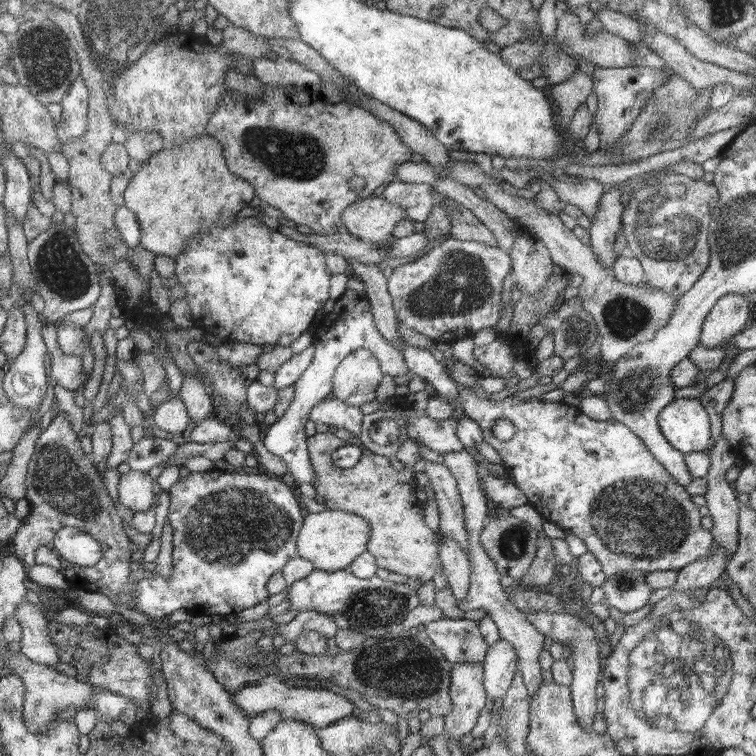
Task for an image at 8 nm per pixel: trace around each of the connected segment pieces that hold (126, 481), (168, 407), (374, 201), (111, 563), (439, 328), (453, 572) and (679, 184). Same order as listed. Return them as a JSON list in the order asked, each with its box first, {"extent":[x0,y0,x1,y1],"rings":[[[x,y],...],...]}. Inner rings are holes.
[{"extent":[118,470,154,512],"rings":[[[132,470],[119,477],[118,502],[133,512],[148,510],[152,504],[154,478],[148,472]]]},{"extent":[152,395,191,434],"rings":[[[178,395],[156,406],[152,418],[156,428],[170,432],[170,434],[183,433],[191,421],[186,405],[183,404]]]},{"extent":[344,195,406,245],"rings":[[[382,195],[363,198],[344,210],[344,222],[348,233],[362,241],[376,245],[389,243],[393,238],[393,231],[404,218],[406,216],[403,206],[391,204]]]},{"extent":[9,411,137,608],"rings":[[[59,411],[52,418],[48,428],[39,434],[34,454],[27,466],[25,498],[30,510],[9,541],[9,548],[25,567],[34,566],[34,552],[38,546],[48,546],[56,554],[53,540],[56,532],[64,527],[85,530],[102,543],[102,561],[92,567],[64,568],[64,577],[73,586],[88,592],[104,594],[113,603],[124,604],[130,608],[132,593],[136,588],[137,576],[132,576],[130,557],[131,540],[122,526],[123,519],[102,483],[102,476],[96,466],[80,447],[78,432],[72,429],[69,417]],[[132,576],[132,577],[131,577]]]},{"extent":[387,235,513,344],"rings":[[[451,235],[430,250],[426,255],[407,264],[398,265],[387,279],[387,289],[393,298],[393,305],[399,323],[409,326],[436,343],[454,344],[462,336],[494,326],[500,320],[500,294],[504,276],[513,268],[511,255],[502,252],[501,247],[464,242]]]},{"extent":[440,538,470,604],"rings":[[[440,538],[440,558],[444,576],[456,597],[458,604],[462,603],[468,595],[470,585],[470,559],[466,551],[458,546],[451,538]]]},{"extent":[620,174,719,298],"rings":[[[673,174],[633,188],[629,197],[620,228],[628,240],[627,248],[642,263],[650,286],[663,288],[674,298],[681,297],[709,268],[709,225],[719,200],[717,188],[703,180]]]}]

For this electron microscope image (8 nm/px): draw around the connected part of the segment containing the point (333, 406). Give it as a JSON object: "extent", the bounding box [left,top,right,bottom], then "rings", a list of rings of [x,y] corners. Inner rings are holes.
{"extent":[309,399,362,439],"rings":[[[338,399],[324,400],[311,410],[309,420],[315,424],[327,424],[330,427],[346,428],[358,439],[362,430],[360,407],[350,406]]]}

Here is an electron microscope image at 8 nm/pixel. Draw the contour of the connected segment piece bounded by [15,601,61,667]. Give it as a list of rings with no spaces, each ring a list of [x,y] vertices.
[[[24,602],[18,606],[15,618],[21,624],[22,640],[20,642],[21,652],[30,660],[34,662],[52,666],[60,662],[58,657],[58,650],[52,645],[50,622],[48,616],[40,613],[40,610],[32,604],[32,602]]]

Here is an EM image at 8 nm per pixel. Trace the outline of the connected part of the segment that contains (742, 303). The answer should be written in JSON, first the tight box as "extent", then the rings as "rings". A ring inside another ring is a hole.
{"extent":[702,294,750,348],"rings":[[[725,294],[704,322],[702,330],[702,346],[726,348],[727,340],[746,328],[746,320],[750,318],[748,299],[744,295]]]}

